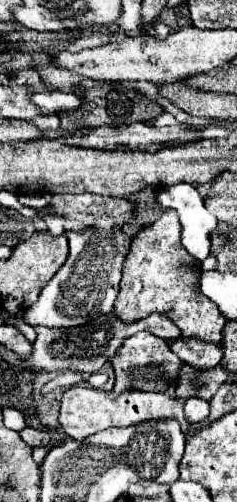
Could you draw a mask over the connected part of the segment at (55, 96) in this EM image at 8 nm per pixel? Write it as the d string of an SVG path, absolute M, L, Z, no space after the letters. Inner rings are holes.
M51 90L51 92L39 92L33 94L31 98L39 108L41 114L49 114L49 112L61 112L61 110L75 110L81 106L79 98L71 92L59 92L59 90Z

